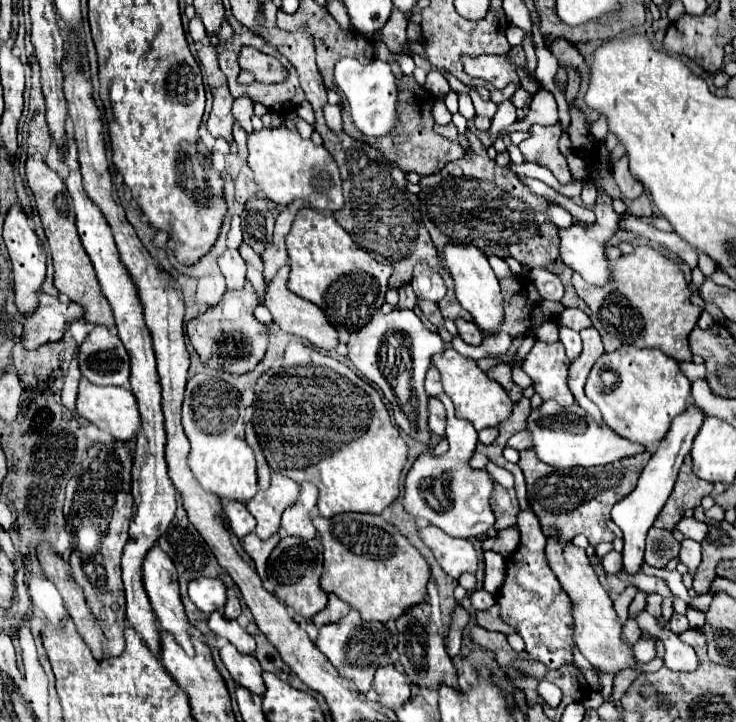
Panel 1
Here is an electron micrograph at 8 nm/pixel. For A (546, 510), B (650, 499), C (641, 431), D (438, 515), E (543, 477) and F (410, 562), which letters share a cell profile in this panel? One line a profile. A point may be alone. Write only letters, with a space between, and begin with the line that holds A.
A E
B
C
D
F

